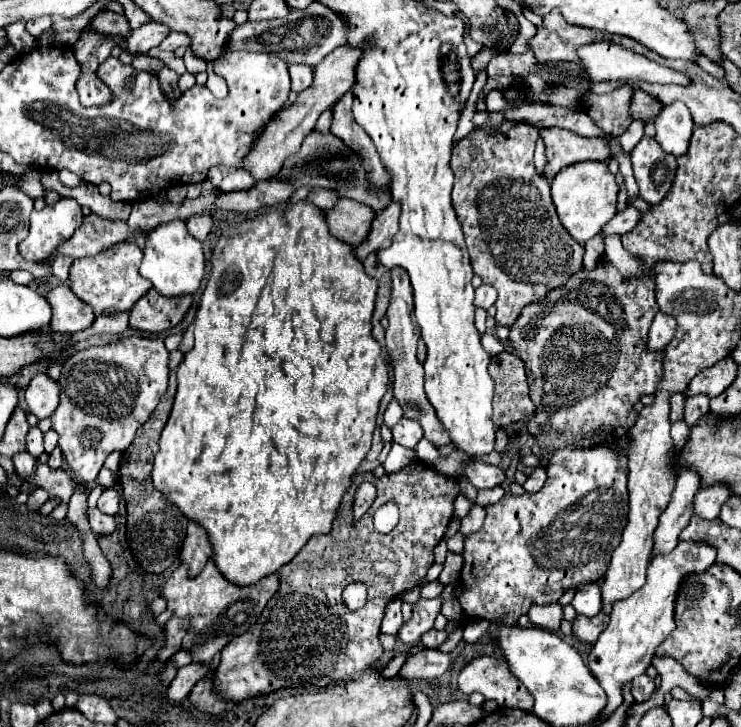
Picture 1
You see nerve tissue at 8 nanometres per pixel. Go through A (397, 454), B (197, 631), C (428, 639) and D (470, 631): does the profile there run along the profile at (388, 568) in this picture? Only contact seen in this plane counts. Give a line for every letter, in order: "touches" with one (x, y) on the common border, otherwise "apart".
A: touches (401, 468)
B: touches (258, 615)
C: apart
D: apart

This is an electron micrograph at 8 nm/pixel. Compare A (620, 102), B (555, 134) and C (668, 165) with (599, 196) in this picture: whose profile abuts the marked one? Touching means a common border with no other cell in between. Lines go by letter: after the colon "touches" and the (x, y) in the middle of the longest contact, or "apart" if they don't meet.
A: apart
B: touches (576, 162)
C: apart

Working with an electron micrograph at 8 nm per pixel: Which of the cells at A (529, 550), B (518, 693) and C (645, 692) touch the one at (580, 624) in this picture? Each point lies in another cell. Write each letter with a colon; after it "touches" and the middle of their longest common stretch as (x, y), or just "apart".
A: apart
B: apart
C: apart

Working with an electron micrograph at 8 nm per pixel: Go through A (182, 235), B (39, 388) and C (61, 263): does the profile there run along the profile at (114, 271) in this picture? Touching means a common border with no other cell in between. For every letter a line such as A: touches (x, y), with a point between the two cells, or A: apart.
A: touches (141, 274)
B: apart
C: touches (69, 270)

